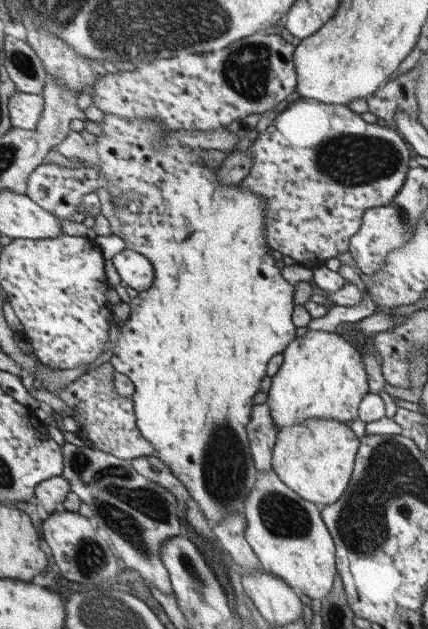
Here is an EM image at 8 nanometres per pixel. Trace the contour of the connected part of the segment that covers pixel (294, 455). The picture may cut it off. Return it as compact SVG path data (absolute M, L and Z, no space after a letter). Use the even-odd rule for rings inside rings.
M307 419L307 421L300 422L299 424L294 424L293 426L288 426L287 428L279 428L278 433L276 434L276 443L273 451L273 470L275 474L278 475L280 479L288 487L293 489L298 495L301 495L304 499L307 499L309 502L314 502L317 506L319 506L319 510L323 510L324 506L328 504L335 504L341 498L343 492L347 488L349 481L351 480L351 475L353 474L355 457L359 448L359 440L357 440L357 436L351 430L351 427L347 423L339 422L333 419Z

